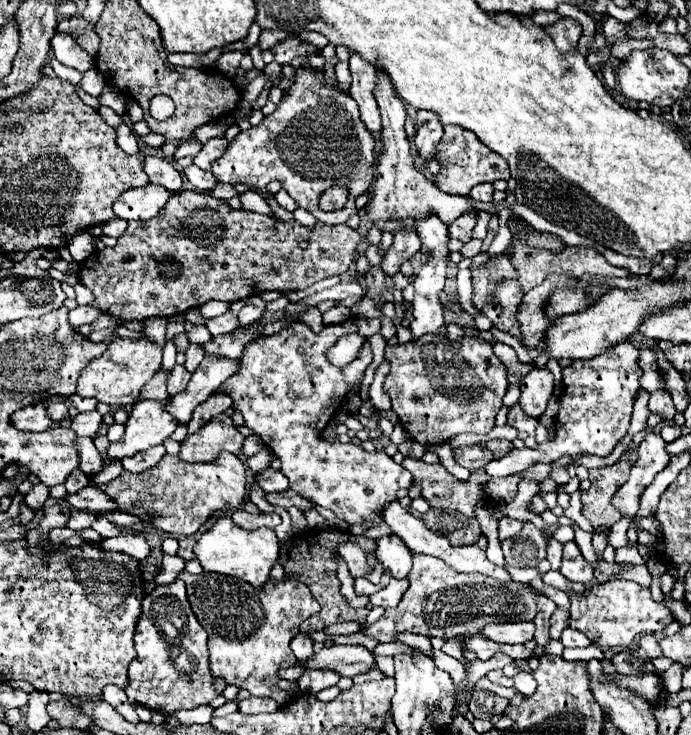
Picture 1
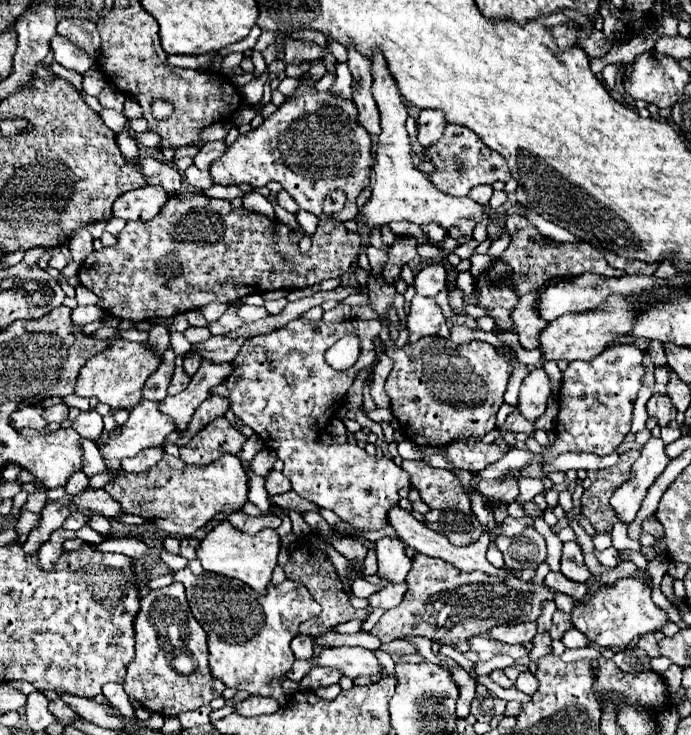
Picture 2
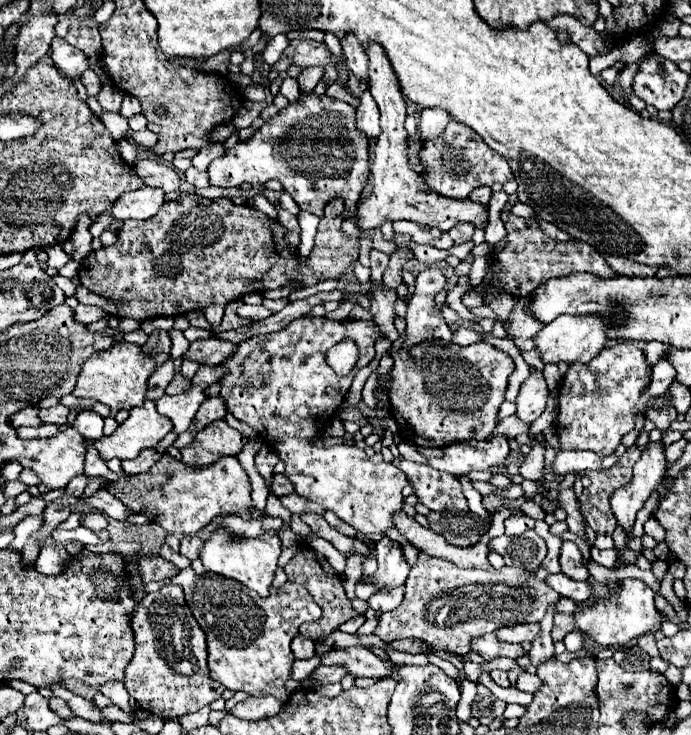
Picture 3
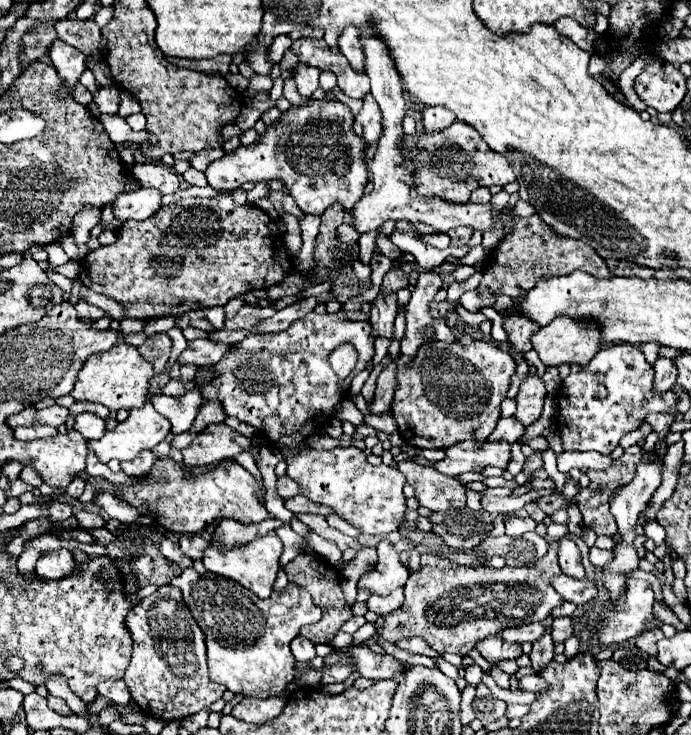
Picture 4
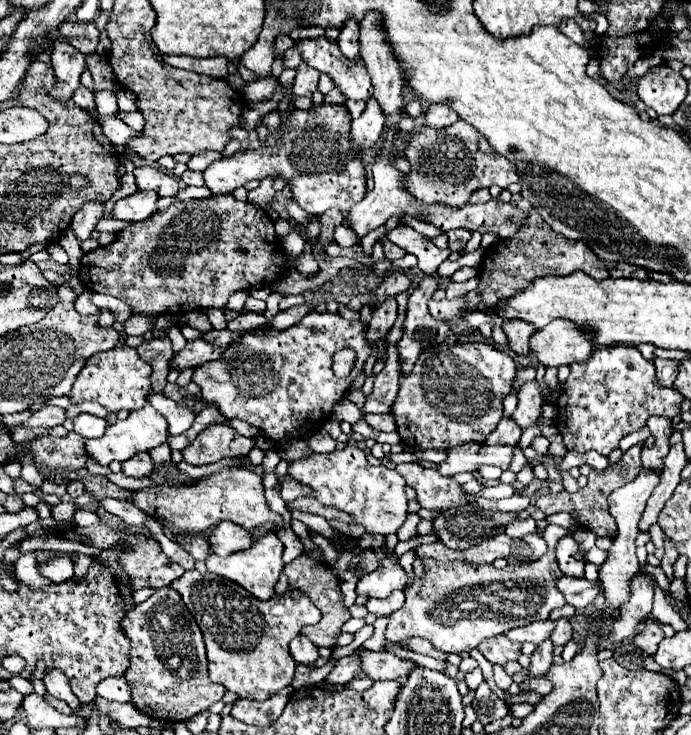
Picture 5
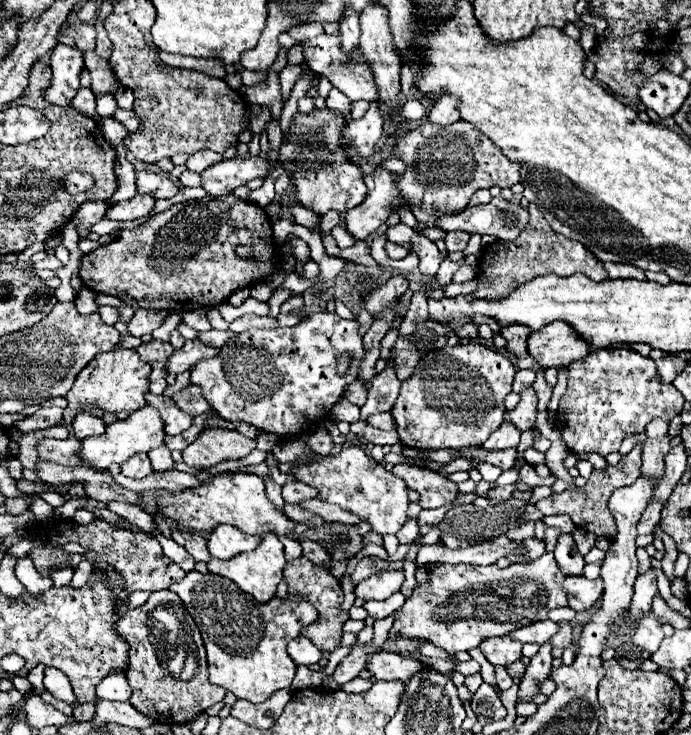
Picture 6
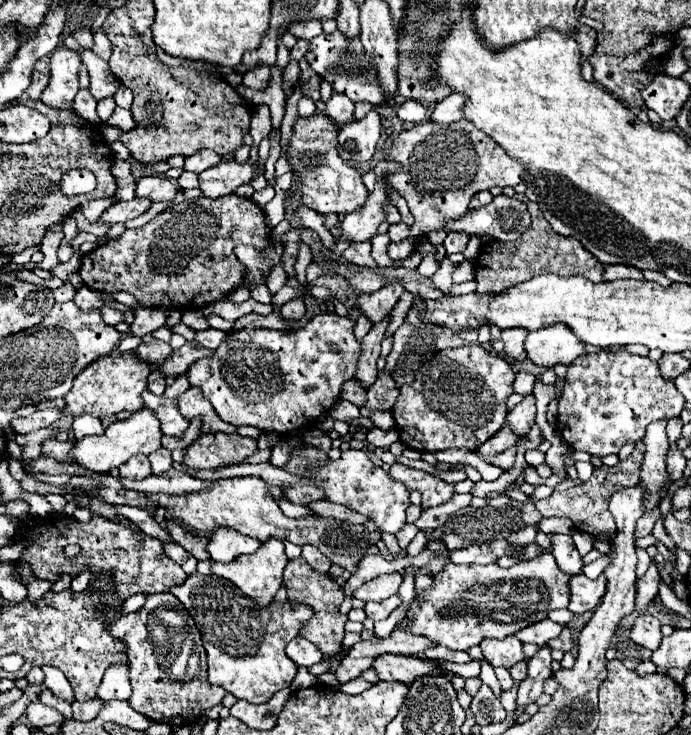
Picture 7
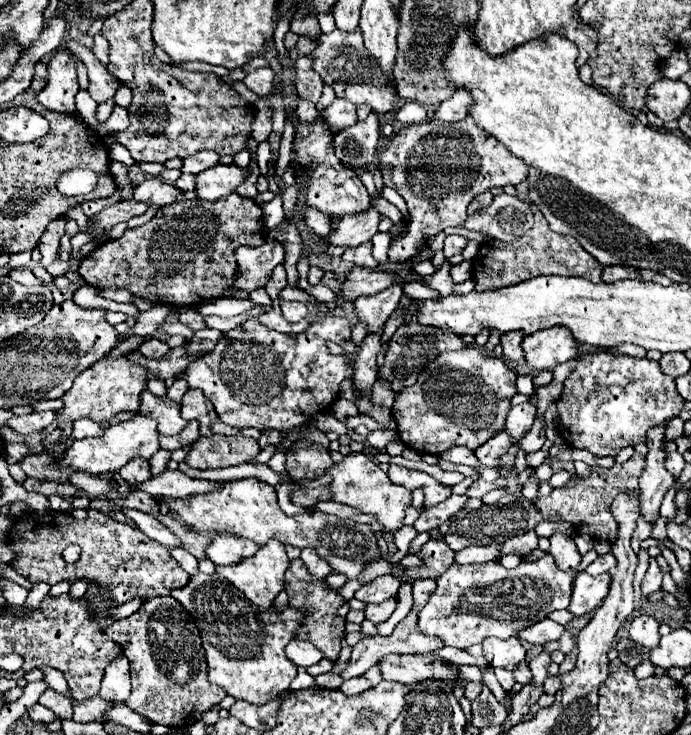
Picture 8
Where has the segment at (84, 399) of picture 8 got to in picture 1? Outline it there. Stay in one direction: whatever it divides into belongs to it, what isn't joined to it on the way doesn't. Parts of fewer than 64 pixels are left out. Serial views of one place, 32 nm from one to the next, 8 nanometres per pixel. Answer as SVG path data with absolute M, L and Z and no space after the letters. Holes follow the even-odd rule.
M114 338L108 342L106 352L88 364L88 368L80 376L80 384L76 394L82 398L96 398L110 406L126 406L138 400L140 388L160 370L162 362L162 346L148 338L128 340L128 338Z

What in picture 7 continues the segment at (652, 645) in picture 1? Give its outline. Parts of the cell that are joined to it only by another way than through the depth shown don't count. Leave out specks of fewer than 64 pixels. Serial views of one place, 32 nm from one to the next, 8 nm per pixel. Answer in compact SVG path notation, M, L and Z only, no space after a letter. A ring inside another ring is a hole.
M641 614L632 626L632 641L654 652L662 639L661 623L651 614Z

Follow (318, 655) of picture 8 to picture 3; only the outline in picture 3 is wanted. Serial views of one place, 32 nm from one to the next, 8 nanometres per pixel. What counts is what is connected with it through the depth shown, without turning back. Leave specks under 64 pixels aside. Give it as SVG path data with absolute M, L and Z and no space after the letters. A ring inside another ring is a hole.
M298 634L294 640L292 640L292 652L298 660L306 660L306 658L312 658L314 656L314 642L308 640L306 636Z

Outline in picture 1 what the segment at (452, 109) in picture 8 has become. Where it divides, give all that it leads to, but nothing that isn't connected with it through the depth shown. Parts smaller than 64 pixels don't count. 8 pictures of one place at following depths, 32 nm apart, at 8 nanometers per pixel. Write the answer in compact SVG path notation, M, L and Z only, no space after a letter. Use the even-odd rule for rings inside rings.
M418 112L416 114L416 136L414 136L414 148L418 156L426 160L434 160L436 146L442 140L442 124L436 120L434 112Z

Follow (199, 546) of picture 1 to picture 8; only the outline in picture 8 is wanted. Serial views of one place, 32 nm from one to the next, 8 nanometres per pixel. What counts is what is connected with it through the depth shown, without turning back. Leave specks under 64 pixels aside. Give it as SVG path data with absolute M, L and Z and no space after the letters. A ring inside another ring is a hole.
M270 540L268 544L260 546L260 550L250 558L244 558L232 566L216 566L216 574L230 580L248 600L258 604L262 610L268 610L272 606L276 594L284 588L284 572L288 568L288 564L290 564L290 560L286 556L284 544Z

